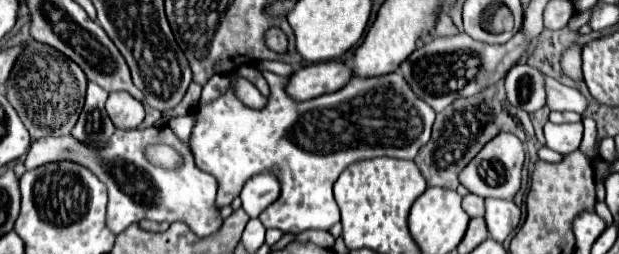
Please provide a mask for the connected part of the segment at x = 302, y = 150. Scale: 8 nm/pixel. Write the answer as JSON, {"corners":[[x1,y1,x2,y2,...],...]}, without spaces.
{"corners":[[397,72,377,78,351,78,351,82,341,90,333,94,323,94,307,102,295,102,285,94,287,78,269,74,267,82,271,86,271,94,263,110,253,110,245,106,235,96,235,78,229,76,229,88,225,94,221,94,209,104,197,106,191,112,195,118,195,126,191,132,191,152,195,156,195,164,201,170,213,174,219,182,215,198,217,210,229,206,240,195,243,184,251,176,263,170,275,170,279,174,281,196,259,216,265,228,279,228,291,234,299,234,311,228,329,230,339,222,339,208,333,198,333,184,349,164,377,156,413,160,421,146,427,144,431,138,435,112,429,110,425,102,415,98,405,78,401,78]]}

